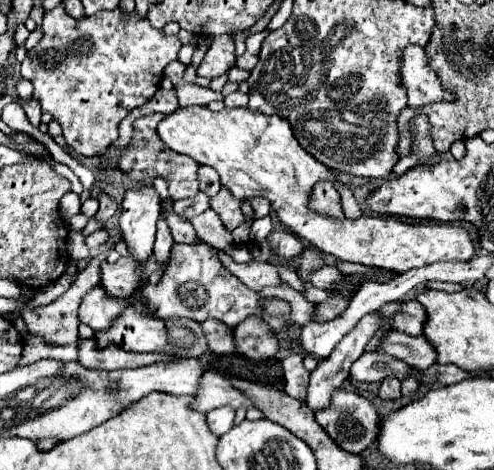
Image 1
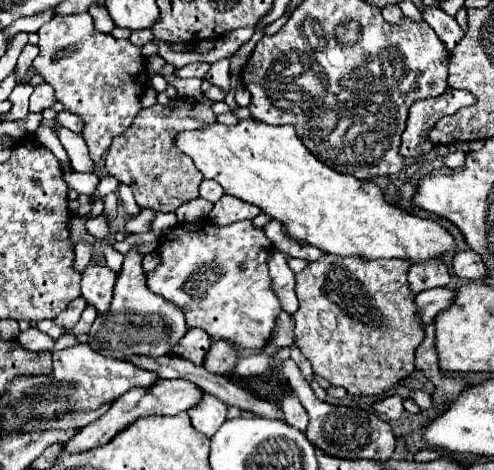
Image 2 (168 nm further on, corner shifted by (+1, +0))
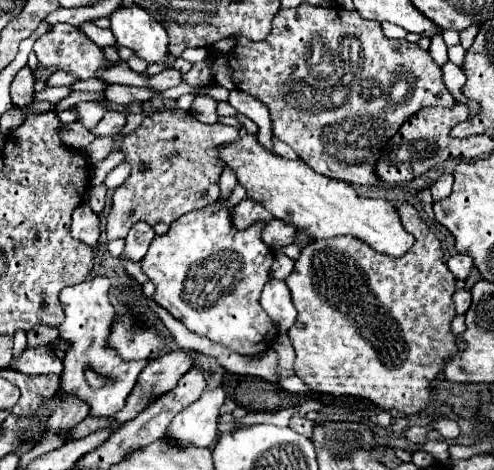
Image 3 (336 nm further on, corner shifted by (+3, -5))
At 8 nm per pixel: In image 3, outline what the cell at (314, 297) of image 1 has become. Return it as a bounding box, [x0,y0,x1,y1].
[260,278,296,332]

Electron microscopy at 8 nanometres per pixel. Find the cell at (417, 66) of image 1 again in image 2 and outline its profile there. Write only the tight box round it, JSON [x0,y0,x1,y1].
[400,91,476,159]

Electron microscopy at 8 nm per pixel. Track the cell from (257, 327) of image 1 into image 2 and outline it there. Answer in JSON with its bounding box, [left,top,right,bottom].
[202,343,236,377]

